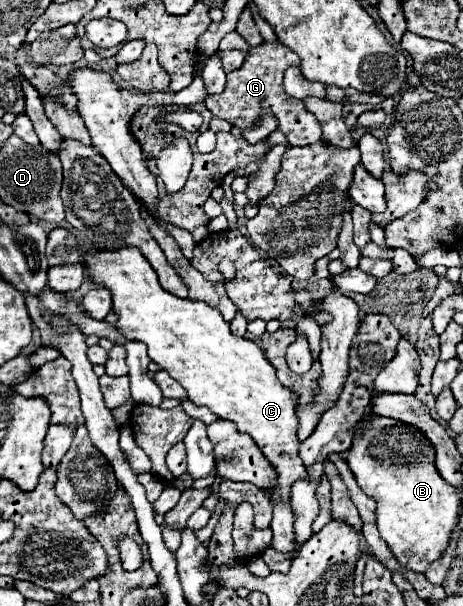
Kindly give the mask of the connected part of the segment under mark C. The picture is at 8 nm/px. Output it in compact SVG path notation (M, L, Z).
M88 250L86 264L90 276L112 292L114 312L118 314L116 326L120 332L130 340L144 342L148 346L150 360L178 380L194 404L204 404L218 418L232 420L238 430L248 434L260 452L264 452L264 458L268 458L278 474L276 486L268 492L274 510L270 526L274 532L272 546L284 554L292 552L296 546L290 488L294 480L300 480L306 474L304 464L298 458L300 442L296 438L296 406L300 396L280 384L274 366L256 342L238 338L230 332L230 326L220 312L204 302L192 302L166 292L140 250Z

